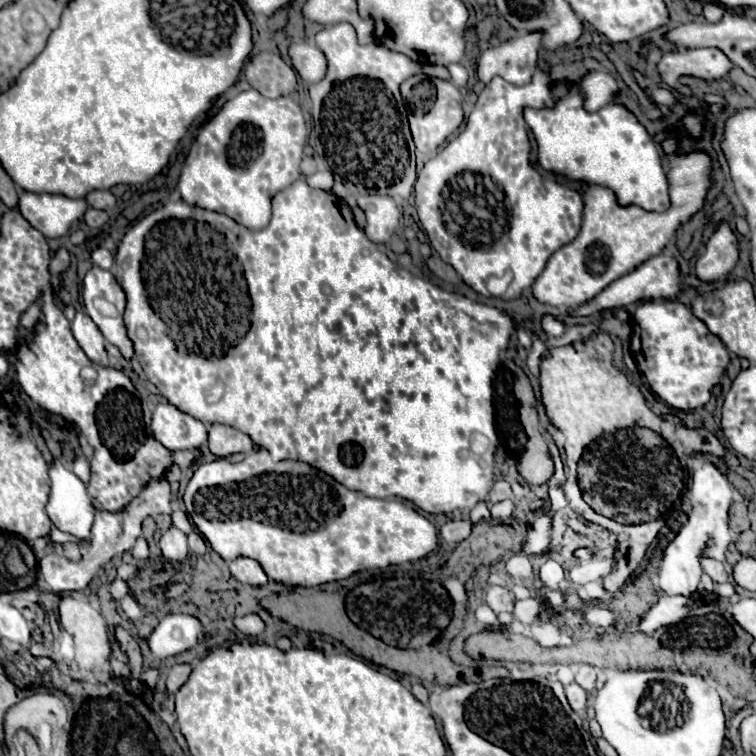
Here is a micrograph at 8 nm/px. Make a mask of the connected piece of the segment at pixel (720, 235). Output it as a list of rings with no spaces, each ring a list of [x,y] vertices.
[[[722,221],[706,243],[704,255],[696,261],[696,275],[702,281],[714,281],[728,275],[739,259],[738,239],[730,225]]]

